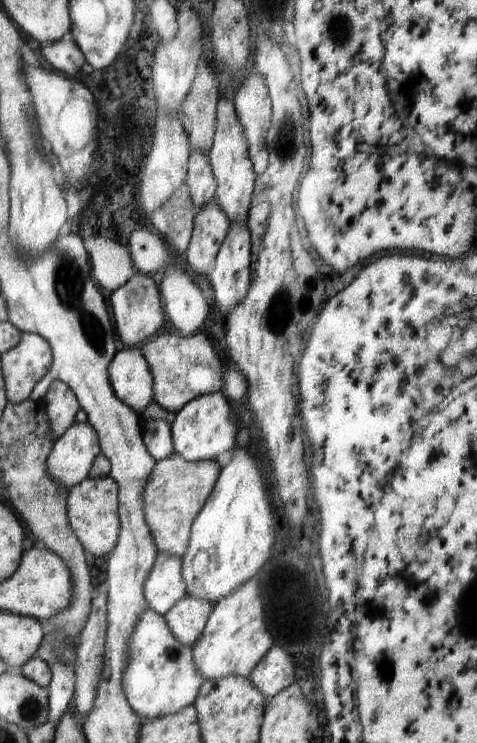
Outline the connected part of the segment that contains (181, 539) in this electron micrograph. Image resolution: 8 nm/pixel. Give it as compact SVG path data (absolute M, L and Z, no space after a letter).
M177 453L155 464L144 488L144 520L158 553L184 556L193 521L208 501L219 475L220 466L215 461L186 461Z

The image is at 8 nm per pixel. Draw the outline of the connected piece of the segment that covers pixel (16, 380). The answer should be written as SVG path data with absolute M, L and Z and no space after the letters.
M23 331L16 348L4 352L1 357L10 404L21 404L30 398L36 382L48 374L53 362L48 342L38 334Z

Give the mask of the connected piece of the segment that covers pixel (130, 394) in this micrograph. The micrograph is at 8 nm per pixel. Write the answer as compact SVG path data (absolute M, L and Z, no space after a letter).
M125 347L114 354L108 366L108 380L116 398L138 413L154 401L152 374L138 348Z

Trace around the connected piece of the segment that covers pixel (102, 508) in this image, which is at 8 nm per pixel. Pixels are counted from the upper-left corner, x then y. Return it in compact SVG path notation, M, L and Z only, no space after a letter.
M110 476L86 478L68 490L66 496L68 522L86 553L106 556L116 547L120 534L119 488Z

